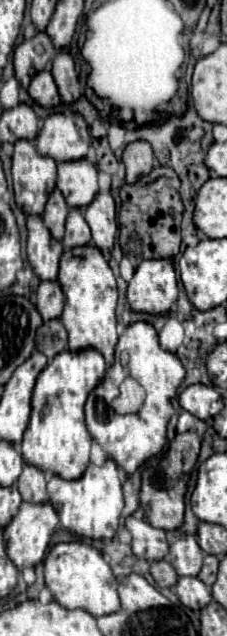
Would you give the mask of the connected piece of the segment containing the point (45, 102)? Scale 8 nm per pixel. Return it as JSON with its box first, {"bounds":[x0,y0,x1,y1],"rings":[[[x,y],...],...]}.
{"bounds":[29,71,59,107],"rings":[[[39,71],[29,85],[29,95],[43,107],[55,107],[59,103],[59,91],[53,75],[49,71]]]}

